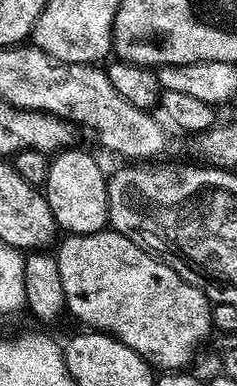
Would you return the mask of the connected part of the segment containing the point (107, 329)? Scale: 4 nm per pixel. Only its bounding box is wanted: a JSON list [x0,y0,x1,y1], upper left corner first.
[56,230,212,369]

